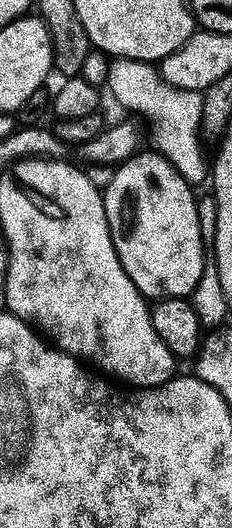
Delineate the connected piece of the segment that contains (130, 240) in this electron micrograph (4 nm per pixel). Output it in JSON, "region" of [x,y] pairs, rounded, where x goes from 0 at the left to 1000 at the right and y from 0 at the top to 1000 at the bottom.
{"region":[[[603,288],[487,330],[448,373],[461,420],[534,515],[634,568],[815,566],[897,519],[897,458],[871,449],[841,354],[677,288]]]}

